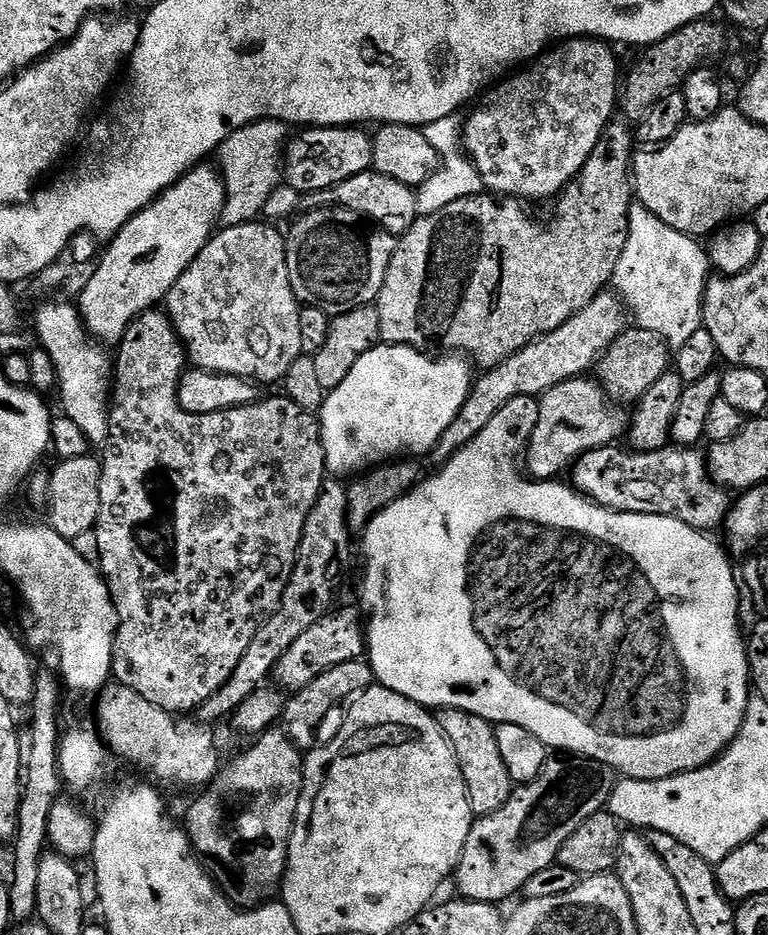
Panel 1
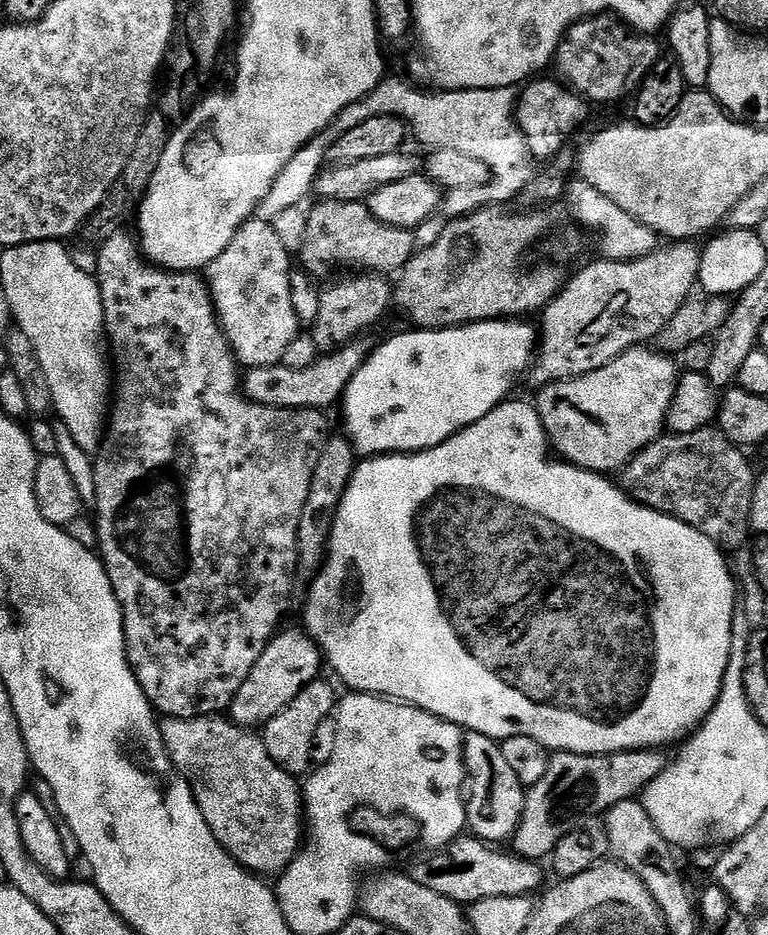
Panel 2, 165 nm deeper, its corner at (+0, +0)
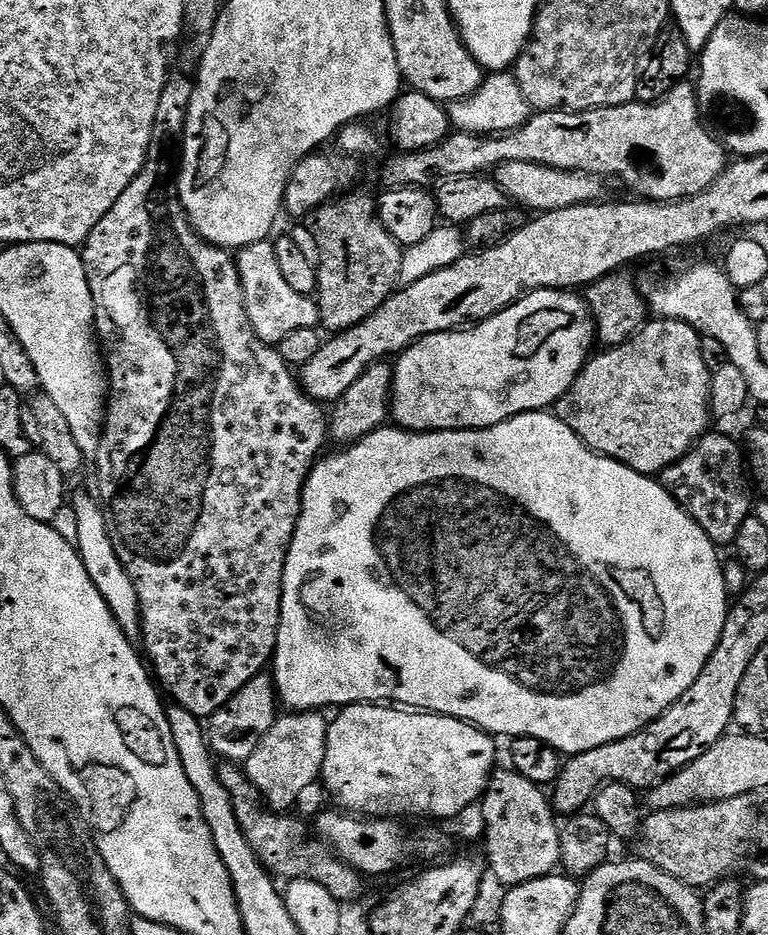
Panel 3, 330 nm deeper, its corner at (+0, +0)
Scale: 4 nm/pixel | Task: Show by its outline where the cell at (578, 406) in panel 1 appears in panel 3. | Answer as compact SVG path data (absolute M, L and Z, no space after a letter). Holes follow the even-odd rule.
M649 319L626 343L609 347L601 356L596 354L589 359L574 386L554 406L554 415L566 422L593 452L622 462L638 474L655 477L682 459L710 428L712 372L702 358L700 337L699 332L681 320Z

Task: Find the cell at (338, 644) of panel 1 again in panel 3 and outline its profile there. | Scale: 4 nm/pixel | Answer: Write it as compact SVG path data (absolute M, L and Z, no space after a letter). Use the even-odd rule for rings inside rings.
M261 674L250 678L238 694L226 702L226 706L219 708L217 712L207 721L206 731L208 734L208 743L215 755L224 762L246 762L254 750L270 734L270 726L278 718L278 697L274 687L274 680L271 675Z

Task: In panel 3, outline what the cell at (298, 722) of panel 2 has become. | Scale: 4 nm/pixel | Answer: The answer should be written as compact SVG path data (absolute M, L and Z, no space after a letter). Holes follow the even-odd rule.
M319 711L294 712L281 715L270 726L270 734L262 738L258 750L250 754L246 761L246 775L260 792L261 797L271 811L277 814L287 813L300 800L300 795L321 779L326 758L328 741L327 719L323 720Z

